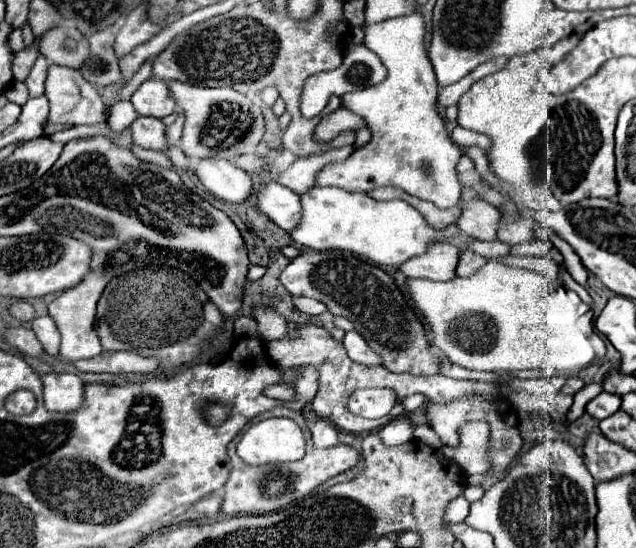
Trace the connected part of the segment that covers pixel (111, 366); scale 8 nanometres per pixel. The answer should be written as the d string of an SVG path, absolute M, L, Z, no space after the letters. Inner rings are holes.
M103 351L101 355L93 357L93 359L85 359L85 361L77 361L75 367L79 371L93 371L93 373L153 373L157 369L157 361L155 359L147 359L147 357L139 357L135 353L109 353Z

